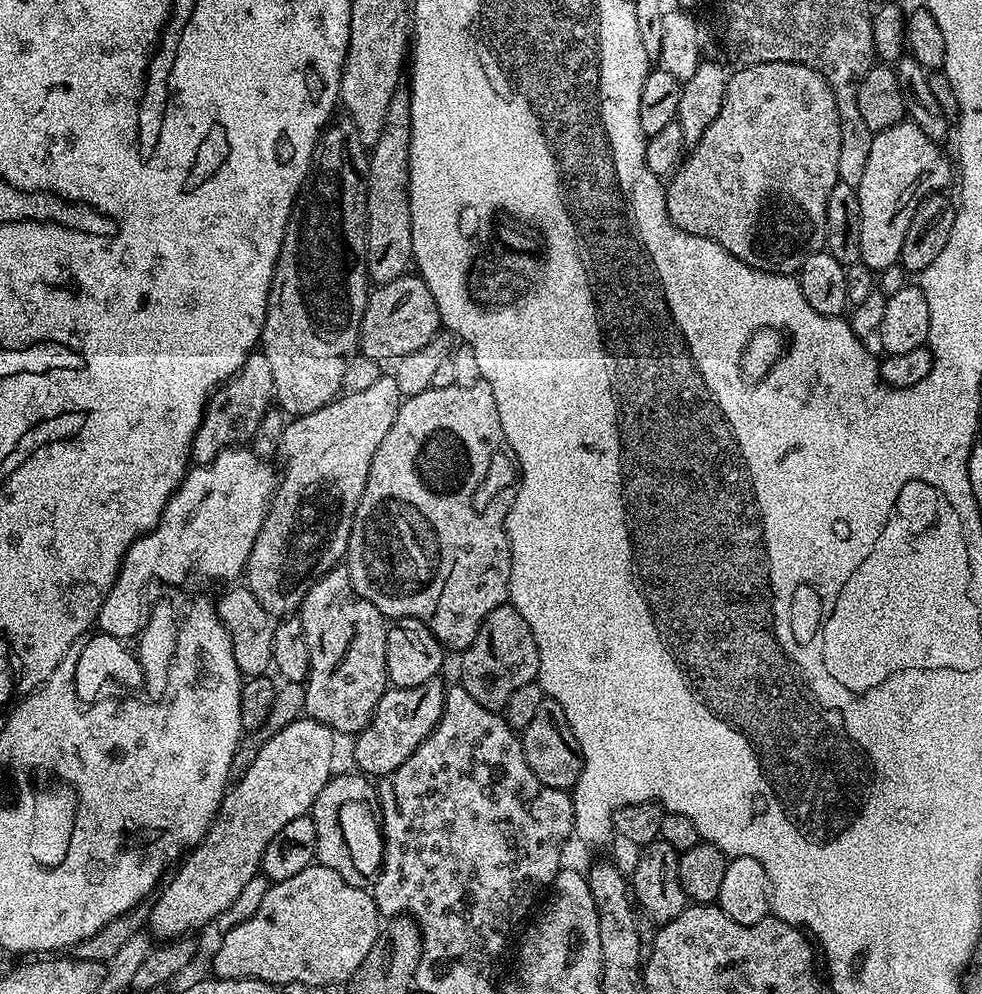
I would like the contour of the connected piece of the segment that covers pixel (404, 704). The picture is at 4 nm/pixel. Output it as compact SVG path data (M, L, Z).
M437 678L430 682L422 682L422 686L409 688L389 687L382 694L370 722L358 733L355 733L356 745L352 748L352 756L361 773L369 778L383 778L390 775L418 746L433 732L442 718L446 684Z

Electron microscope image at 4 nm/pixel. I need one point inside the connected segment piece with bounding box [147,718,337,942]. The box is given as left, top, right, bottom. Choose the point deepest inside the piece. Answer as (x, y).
(281, 784)

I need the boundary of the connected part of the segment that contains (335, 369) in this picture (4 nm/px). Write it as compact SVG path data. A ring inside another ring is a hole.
M342 120L342 122L329 125L320 137L317 144L316 152L313 156L312 165L308 171L308 177L304 181L300 193L296 198L296 204L292 208L292 216L286 226L284 241L280 247L280 256L276 259L276 269L272 275L272 285L268 291L268 305L266 306L266 318L262 326L259 347L266 354L267 360L270 361L270 370L274 373L274 393L275 401L289 417L295 418L314 414L322 406L326 406L337 396L341 395L346 370L350 362L355 360L360 347L360 323L362 314L366 310L368 293L370 291L370 281L368 279L368 262L365 260L366 254L366 202L362 198L362 193L367 191L367 170L368 170L368 152L366 146L358 138L357 130L353 127L351 121Z

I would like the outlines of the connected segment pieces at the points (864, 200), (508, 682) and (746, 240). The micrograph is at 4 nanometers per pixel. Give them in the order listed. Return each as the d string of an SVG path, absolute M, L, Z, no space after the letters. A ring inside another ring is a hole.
M905 118L899 124L875 133L870 146L870 158L866 161L866 171L862 173L862 182L856 188L858 206L862 214L862 250L860 263L878 274L886 266L897 263L902 250L902 242L906 238L906 230L910 230L910 218L914 218L914 210L922 202L922 198L931 196L933 192L944 192L947 184L954 180L954 164L944 160L944 152L937 141L931 140Z
M511 603L490 610L474 642L464 649L462 659L459 687L464 688L466 694L474 698L474 702L482 702L482 706L491 712L507 709L512 695L522 690L522 686L533 683L540 675L540 659L534 634L530 634L526 618L522 618L522 614L518 614Z
M755 62L745 63L745 68L734 71L728 77L725 90L725 101L714 122L707 126L706 132L697 144L691 145L681 165L672 173L666 184L666 210L668 218L697 240L714 242L717 248L730 250L731 256L748 264L749 269L763 272L779 272L781 274L799 273L802 262L812 252L819 252L825 247L826 238L826 202L830 198L830 190L838 182L838 146L840 145L840 115L832 87L818 70L810 66L802 66L794 62Z

